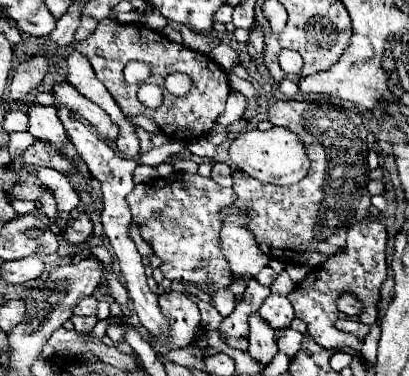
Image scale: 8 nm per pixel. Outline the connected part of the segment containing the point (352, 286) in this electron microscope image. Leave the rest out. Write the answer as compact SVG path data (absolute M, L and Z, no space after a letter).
M363 219L359 223L353 223L347 229L347 241L349 245L339 251L337 255L331 255L321 267L311 269L315 283L311 283L311 279L303 281L301 285L297 285L289 295L287 295L293 309L295 309L295 317L307 323L307 333L315 339L315 343L319 343L325 349L341 349L341 347L351 347L355 351L355 355L361 359L361 347L363 347L363 339L345 333L335 325L335 321L341 317L339 309L337 309L337 299L343 293L353 293L361 303L363 303L363 311L357 315L357 319L369 327L373 327L377 323L377 303L379 303L379 289L383 285L383 281L387 279L387 263L385 263L385 239L387 231L381 223L371 221L371 219Z

